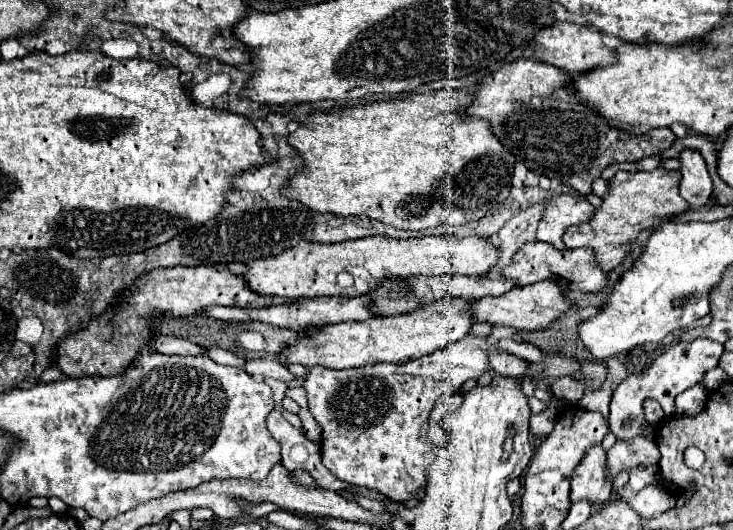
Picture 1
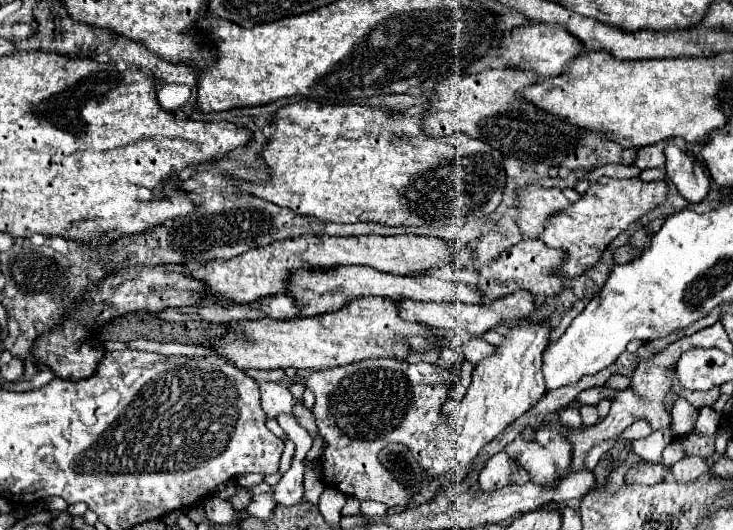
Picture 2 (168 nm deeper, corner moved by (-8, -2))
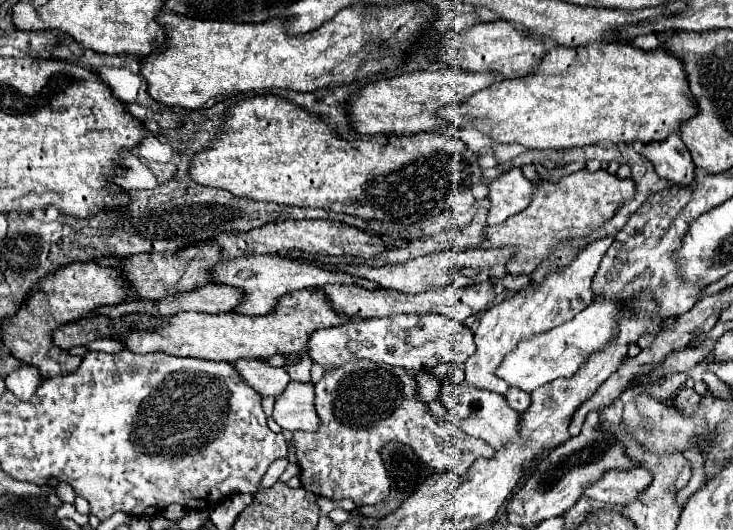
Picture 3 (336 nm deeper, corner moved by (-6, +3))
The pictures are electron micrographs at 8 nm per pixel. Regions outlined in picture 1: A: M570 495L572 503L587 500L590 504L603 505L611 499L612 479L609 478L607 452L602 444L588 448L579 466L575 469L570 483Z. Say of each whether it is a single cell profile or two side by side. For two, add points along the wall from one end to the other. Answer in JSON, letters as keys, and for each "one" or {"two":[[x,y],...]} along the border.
{"A":"one"}

